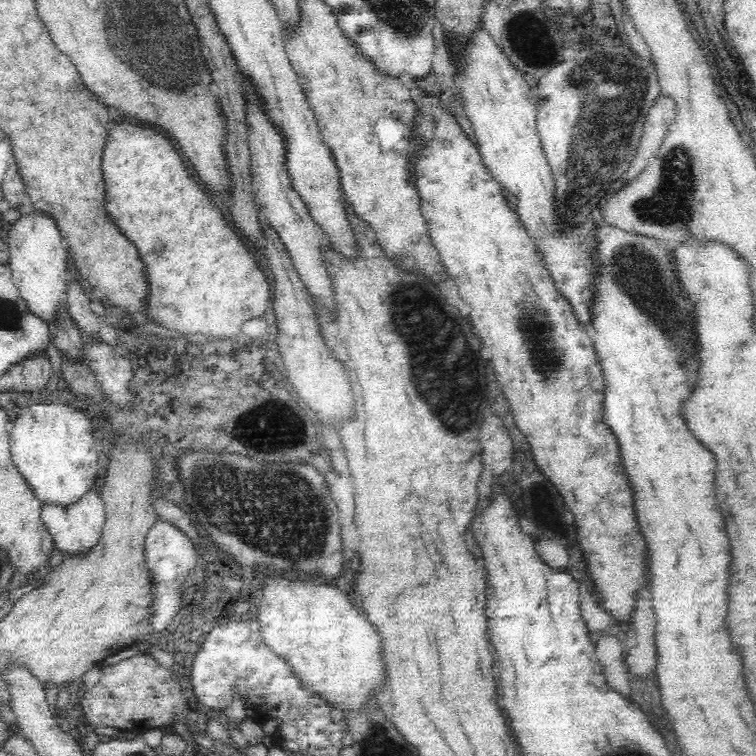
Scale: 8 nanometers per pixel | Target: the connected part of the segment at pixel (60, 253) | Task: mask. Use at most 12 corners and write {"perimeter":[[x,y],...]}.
{"perimeter":[[38,209],[2,234],[20,297],[46,322],[66,304],[66,246]]}

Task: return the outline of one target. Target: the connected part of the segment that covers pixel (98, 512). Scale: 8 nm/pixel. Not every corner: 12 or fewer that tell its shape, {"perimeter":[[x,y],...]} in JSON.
{"perimeter":[[92,488],[76,502],[43,502],[41,520],[64,555],[96,546],[105,506]]}

